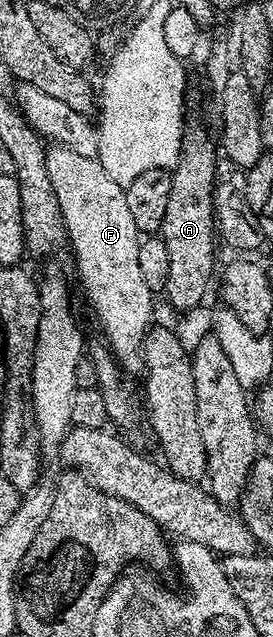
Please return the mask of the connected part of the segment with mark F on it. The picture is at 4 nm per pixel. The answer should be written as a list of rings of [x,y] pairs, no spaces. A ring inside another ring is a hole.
[[[54,146],[46,153],[48,162],[48,178],[52,178],[52,190],[56,190],[56,198],[60,202],[62,217],[66,223],[68,246],[74,250],[74,258],[78,262],[78,276],[82,279],[82,288],[94,307],[94,316],[102,327],[105,343],[127,374],[141,373],[146,366],[144,349],[146,334],[152,327],[150,319],[154,316],[155,293],[150,291],[148,282],[144,282],[140,271],[140,231],[132,213],[128,208],[126,188],[112,182],[104,170],[104,166],[96,158],[84,158],[84,154],[76,154],[76,150],[65,146]]]

